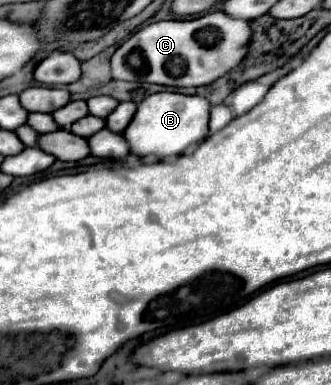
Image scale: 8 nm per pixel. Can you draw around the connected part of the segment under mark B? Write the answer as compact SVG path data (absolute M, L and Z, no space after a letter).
M155 93L145 97L129 127L123 131L129 149L137 157L155 155L159 159L181 155L187 147L203 141L209 131L209 101L199 95L181 95L181 93Z

